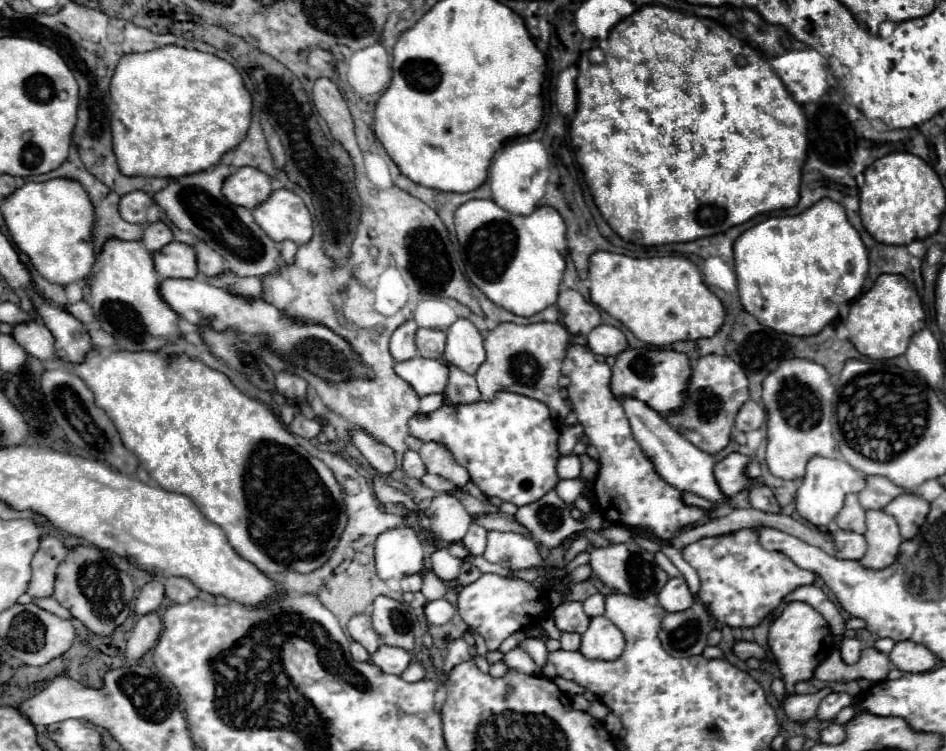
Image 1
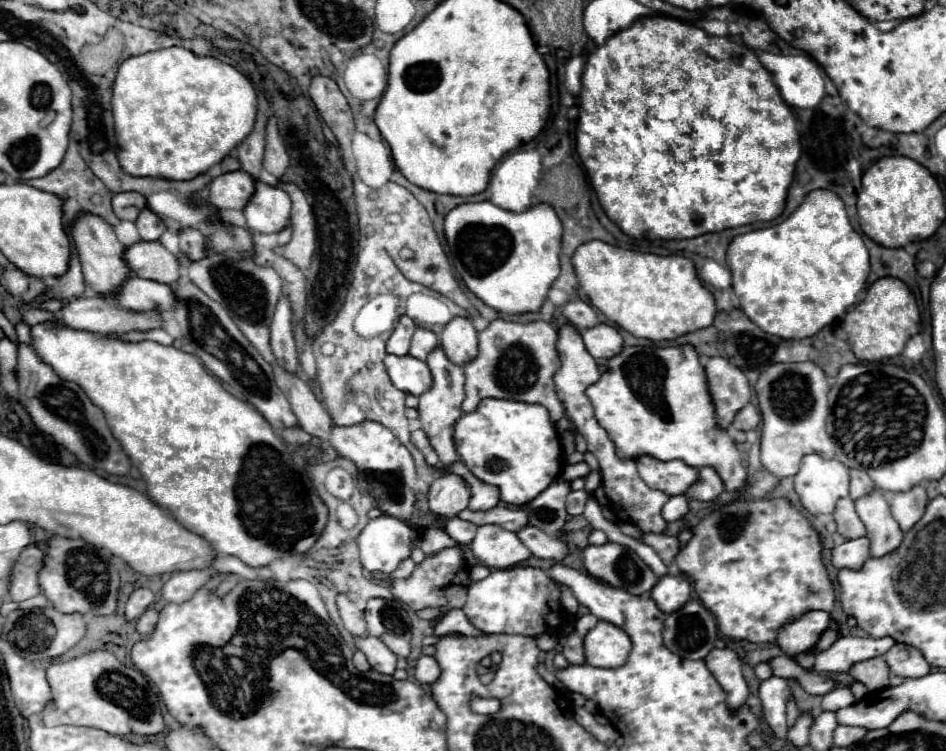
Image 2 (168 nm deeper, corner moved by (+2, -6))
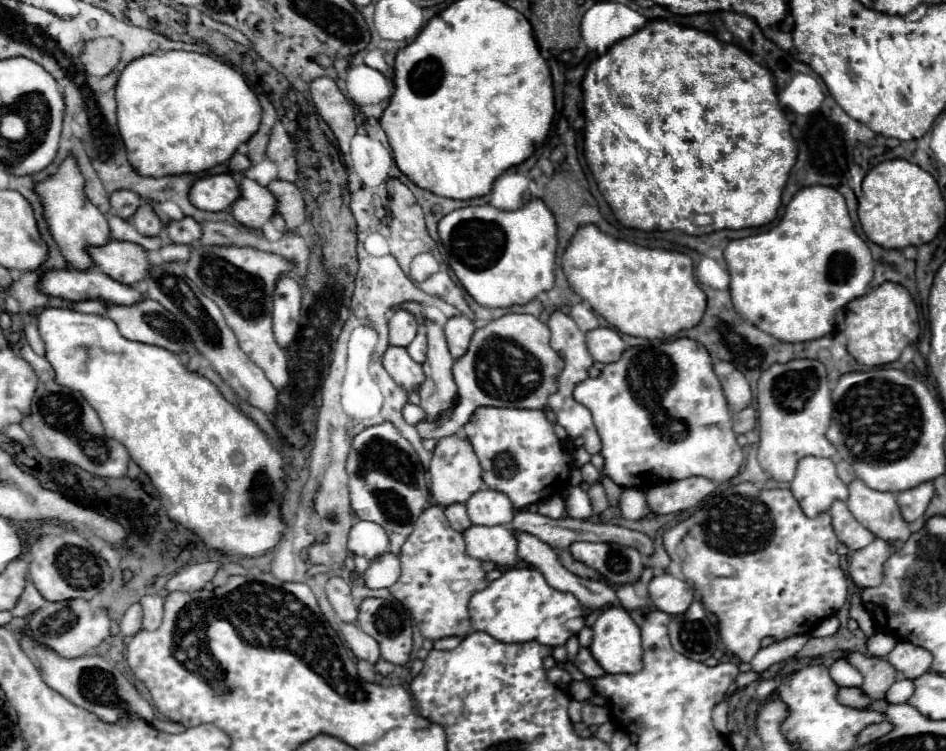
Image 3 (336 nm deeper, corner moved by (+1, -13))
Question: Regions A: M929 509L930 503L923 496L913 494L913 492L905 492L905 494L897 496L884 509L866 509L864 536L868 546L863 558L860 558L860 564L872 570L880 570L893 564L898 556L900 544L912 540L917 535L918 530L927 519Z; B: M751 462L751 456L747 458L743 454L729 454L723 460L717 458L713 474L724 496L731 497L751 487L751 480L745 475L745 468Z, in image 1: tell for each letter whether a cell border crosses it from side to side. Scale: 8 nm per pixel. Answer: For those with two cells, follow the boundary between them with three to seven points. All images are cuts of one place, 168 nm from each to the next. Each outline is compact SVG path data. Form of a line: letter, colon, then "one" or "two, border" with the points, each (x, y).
A: two, border (884, 509), (894, 519), (899, 533), (904, 540)
B: one

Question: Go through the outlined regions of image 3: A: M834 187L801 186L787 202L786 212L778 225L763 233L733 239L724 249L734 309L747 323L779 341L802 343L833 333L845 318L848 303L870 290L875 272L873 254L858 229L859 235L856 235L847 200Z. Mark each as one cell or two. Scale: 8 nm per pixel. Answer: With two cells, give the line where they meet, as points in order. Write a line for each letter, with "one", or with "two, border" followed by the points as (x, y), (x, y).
A: one

